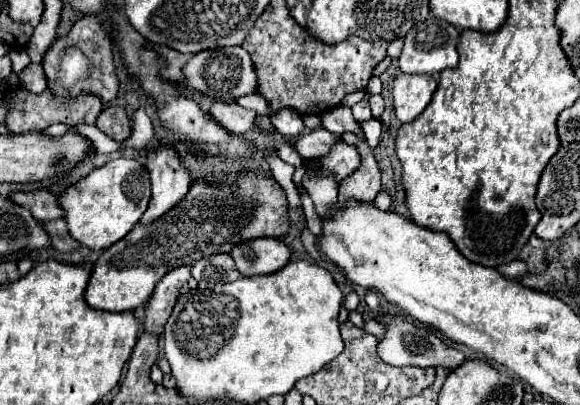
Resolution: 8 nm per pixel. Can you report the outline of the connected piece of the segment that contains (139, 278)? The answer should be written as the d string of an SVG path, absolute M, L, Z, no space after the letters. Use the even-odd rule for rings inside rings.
M263 171L241 173L233 183L223 187L193 183L187 197L149 227L135 225L135 229L105 249L93 265L85 301L97 311L135 311L145 305L161 281L161 277L179 265L195 263L213 253L229 253L235 243L257 237L281 237L287 233L287 203L281 187L265 177Z

